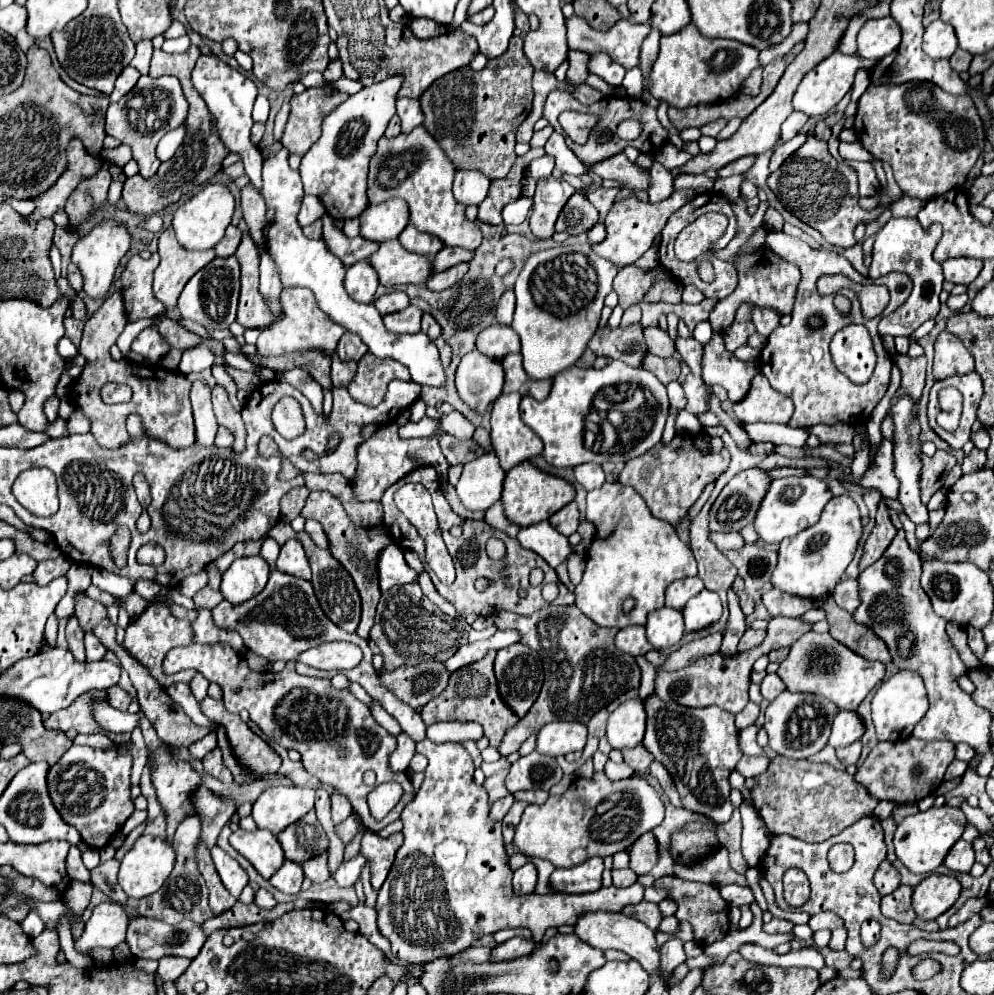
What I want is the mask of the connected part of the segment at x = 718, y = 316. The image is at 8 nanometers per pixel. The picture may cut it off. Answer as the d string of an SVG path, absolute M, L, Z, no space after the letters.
M736 199L734 201L734 213L738 217L738 233L728 243L726 249L722 249L722 251L716 253L716 257L718 259L724 259L724 261L732 261L736 265L738 285L736 285L736 289L728 297L724 297L722 301L718 301L716 307L712 309L710 323L712 323L712 329L714 331L724 331L726 327L730 327L730 323L734 321L734 313L736 313L736 309L742 303L752 303L756 307L774 309L774 311L778 311L782 315L790 315L790 311L792 311L792 305L794 305L794 299L796 299L796 289L798 289L798 283L800 283L800 269L794 263L788 263L788 261L780 259L776 253L772 253L766 247L762 247L762 249L758 247L756 251L752 251L752 255L746 255L744 253L748 239L763 224L764 215L768 206L767 202L761 202L758 206L758 211L753 215L748 215L746 213L746 203L742 199Z

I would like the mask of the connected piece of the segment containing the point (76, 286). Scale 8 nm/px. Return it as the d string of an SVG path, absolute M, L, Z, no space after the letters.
M68 265L68 285L76 291L76 293L80 293L82 291L82 275L80 275L80 271L78 271L78 267L76 265Z

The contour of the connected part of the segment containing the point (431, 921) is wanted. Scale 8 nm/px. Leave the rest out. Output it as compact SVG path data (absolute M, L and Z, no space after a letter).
M422 739L420 743L416 743L416 753L422 753L428 757L428 767L426 767L426 779L422 783L422 789L418 791L418 795L404 807L402 811L402 823L404 823L404 845L398 849L396 853L396 859L394 859L394 865L392 865L392 871L388 873L388 879L384 881L380 893L378 893L378 901L376 901L376 909L378 909L378 927L380 927L380 933L392 943L392 953L408 963L426 963L426 961L432 961L432 959L438 959L438 957L452 957L464 949L468 949L476 939L484 937L484 935L490 935L490 933L496 933L500 929L506 929L506 927L528 927L532 931L532 939L536 943L540 943L544 931L548 927L560 927L560 925L574 925L578 921L578 917L586 911L622 911L626 905L636 905L642 901L642 895L644 895L644 887L636 881L634 885L630 887L624 887L624 889L618 889L618 887L602 887L594 893L582 893L582 895L568 895L568 893L554 893L554 895L526 895L526 897L518 897L514 895L512 891L512 869L506 865L508 861L508 855L506 855L506 849L504 849L504 839L502 839L502 823L500 821L492 821L488 817L490 813L490 805L488 805L488 793L482 785L476 785L474 779L472 779L472 773L474 773L474 763L468 755L468 751L460 745L460 743L442 743L442 745L436 745L432 743L430 739Z

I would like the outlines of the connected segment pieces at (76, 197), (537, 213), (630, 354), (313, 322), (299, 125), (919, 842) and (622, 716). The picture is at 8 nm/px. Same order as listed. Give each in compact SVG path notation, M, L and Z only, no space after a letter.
M104 159L102 163L104 167L100 167L96 175L84 179L84 183L80 183L80 187L76 187L76 191L72 191L72 195L68 197L64 209L70 217L72 227L78 227L78 223L82 223L94 209L98 209L106 201L112 175L108 175L110 161Z
M538 179L536 193L534 193L534 205L532 205L532 233L538 237L550 237L554 233L554 223L558 219L558 213L570 199L570 195L576 189L568 185L562 179Z
M640 323L628 327L600 327L596 329L596 335L590 339L588 347L596 355L620 359L632 367L642 367L642 359L648 353L642 331L644 329Z
M302 287L282 289L280 301L282 301L286 317L280 323L276 323L272 327L266 327L260 333L260 337L256 341L256 349L262 355L284 355L284 353L306 351L306 349L318 349L326 355L332 355L332 351L338 345L338 339L344 335L344 329L338 323L334 323L324 311L320 311L312 291L302 289Z
M310 87L306 89L304 93L300 95L292 95L290 99L290 117L288 117L288 123L284 127L284 135L282 135L282 145L290 151L290 153L298 153L298 155L304 155L318 139L320 139L320 125L322 125L322 119L336 109L336 105L340 105L342 101L348 99L348 93L340 93L332 87Z
M932 807L924 813L910 815L906 817L896 833L894 833L894 847L896 847L896 857L912 871L912 873L932 873L936 871L938 865L942 865L946 853L950 847L962 837L966 829L966 817L960 807Z
M628 699L618 705L610 713L608 719L608 743L614 749L624 747L636 747L644 737L644 723L646 723L646 711L642 699Z

